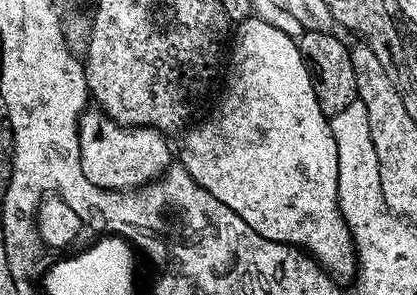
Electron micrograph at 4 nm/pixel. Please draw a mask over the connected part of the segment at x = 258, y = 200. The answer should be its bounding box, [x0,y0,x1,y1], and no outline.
[180,16,356,279]

